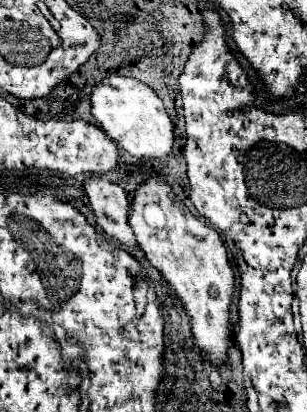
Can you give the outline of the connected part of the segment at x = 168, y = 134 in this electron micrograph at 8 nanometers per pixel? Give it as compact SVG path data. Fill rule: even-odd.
M105 77L91 93L91 113L99 121L101 129L129 155L137 159L167 159L169 155L173 155L173 123L163 101L149 85L133 77Z

